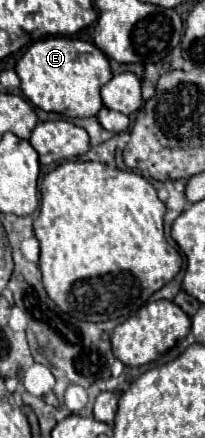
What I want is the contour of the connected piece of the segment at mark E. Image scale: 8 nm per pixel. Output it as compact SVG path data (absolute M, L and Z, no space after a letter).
M44 38L30 44L24 56L16 64L24 96L46 112L58 112L64 116L96 116L102 108L100 88L112 78L112 70L106 54L90 42L78 38Z

